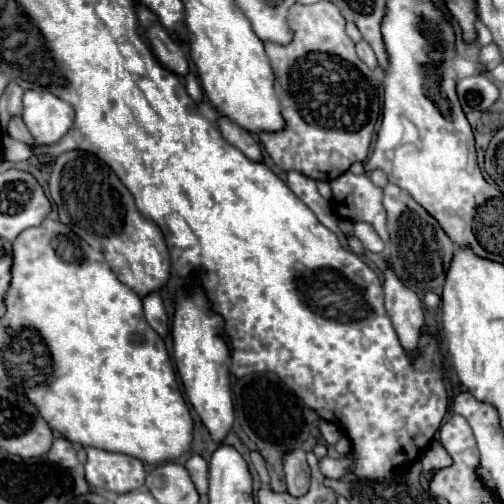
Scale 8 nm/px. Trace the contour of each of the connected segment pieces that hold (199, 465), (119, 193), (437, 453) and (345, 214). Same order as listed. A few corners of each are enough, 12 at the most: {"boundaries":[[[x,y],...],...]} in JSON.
{"boundaries":[[[198,453],[186,461],[196,489],[208,491],[208,463]],[[58,155],[60,221],[138,297],[164,289],[158,225],[104,161]],[[438,441],[422,455],[424,479],[452,465],[450,455]],[[348,171],[330,185],[338,217],[388,241],[382,189]]]}

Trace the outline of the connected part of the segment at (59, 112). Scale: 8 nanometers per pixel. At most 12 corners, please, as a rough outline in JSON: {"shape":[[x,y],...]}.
{"shape":[[26,91],[22,119],[36,143],[54,145],[74,113],[52,93]]}

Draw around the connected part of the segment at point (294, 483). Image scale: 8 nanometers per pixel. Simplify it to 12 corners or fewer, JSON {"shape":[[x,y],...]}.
{"shape":[[306,451],[282,457],[288,493],[302,497],[310,487]]}

